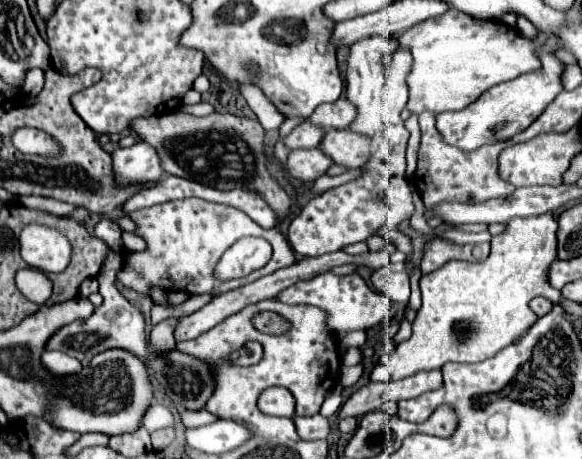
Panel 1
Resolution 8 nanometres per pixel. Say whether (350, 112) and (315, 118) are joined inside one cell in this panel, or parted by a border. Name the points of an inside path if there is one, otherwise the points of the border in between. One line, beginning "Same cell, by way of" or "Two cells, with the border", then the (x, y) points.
Same cell, by way of (339, 122)

